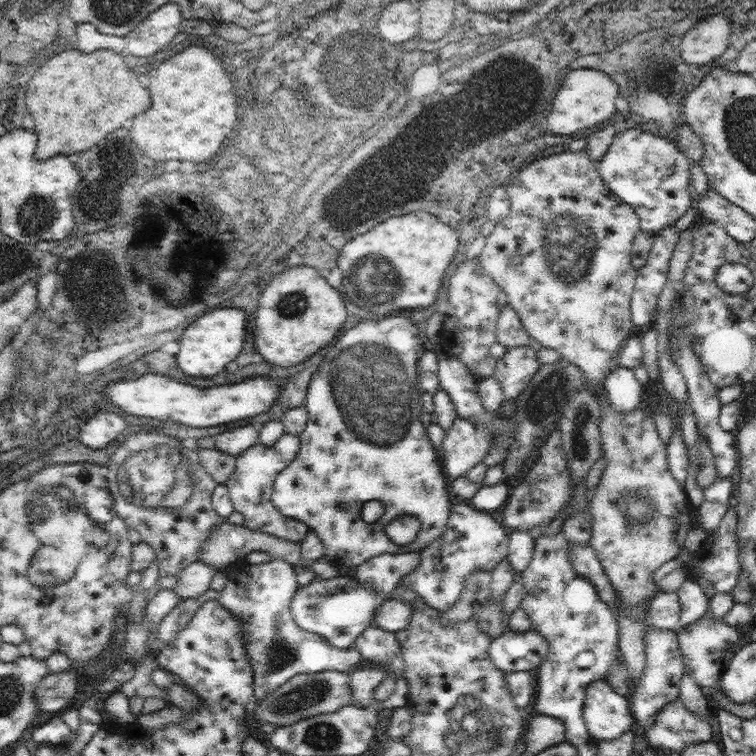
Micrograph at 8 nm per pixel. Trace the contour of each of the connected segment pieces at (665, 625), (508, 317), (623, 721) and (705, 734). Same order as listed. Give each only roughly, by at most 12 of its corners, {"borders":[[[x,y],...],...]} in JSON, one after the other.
{"borders":[[[658,590],[649,601],[645,624],[680,627],[677,592]],[[510,305],[501,310],[496,338],[508,349],[534,344]],[[604,679],[587,686],[583,719],[595,740],[620,738],[636,721]],[[664,706],[645,729],[651,746],[682,752],[712,740],[712,725],[684,707]]]}

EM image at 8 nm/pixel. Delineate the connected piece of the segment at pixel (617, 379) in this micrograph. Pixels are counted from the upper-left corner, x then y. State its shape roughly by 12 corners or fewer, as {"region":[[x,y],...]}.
{"region":[[615,365],[604,381],[618,412],[635,410],[642,386],[633,369]]}

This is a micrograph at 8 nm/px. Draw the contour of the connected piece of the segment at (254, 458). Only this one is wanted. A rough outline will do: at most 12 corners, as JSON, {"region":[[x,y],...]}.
{"region":[[298,435],[257,441],[226,480],[245,527],[280,538],[296,520],[272,504],[276,477],[296,459]]}

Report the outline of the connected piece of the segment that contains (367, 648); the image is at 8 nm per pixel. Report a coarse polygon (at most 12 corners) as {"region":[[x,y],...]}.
{"region":[[372,624],[354,646],[366,663],[403,676],[402,644]]}

